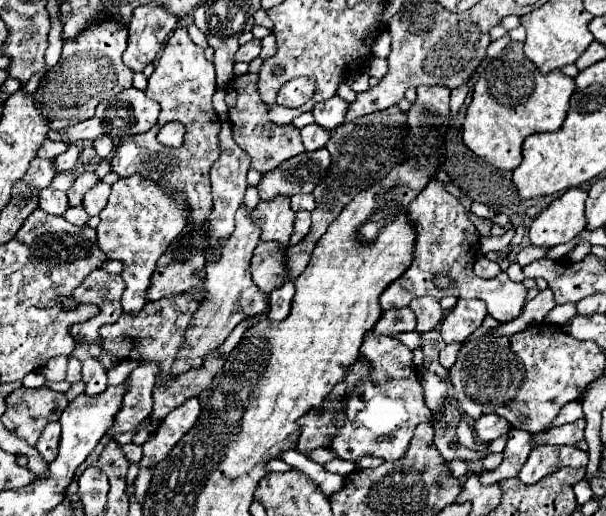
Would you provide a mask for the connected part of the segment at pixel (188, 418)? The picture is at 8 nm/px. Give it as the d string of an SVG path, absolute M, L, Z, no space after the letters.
M196 397L184 401L184 405L170 411L166 419L160 423L158 431L144 443L144 457L140 461L140 467L154 467L160 459L164 459L168 451L182 439L182 435L190 431L198 415L200 403Z

